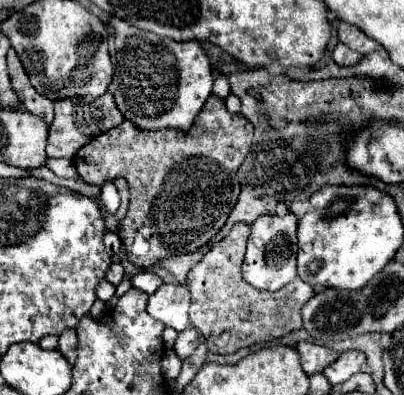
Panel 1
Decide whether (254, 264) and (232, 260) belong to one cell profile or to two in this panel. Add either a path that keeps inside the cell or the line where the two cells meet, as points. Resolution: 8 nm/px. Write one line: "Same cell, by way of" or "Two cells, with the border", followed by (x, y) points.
Two cells, with the border (250, 225), (251, 234), (247, 241), (247, 250), (242, 266), (242, 274), (246, 282), (255, 286), (258, 290), (277, 292), (292, 282), (297, 275)

